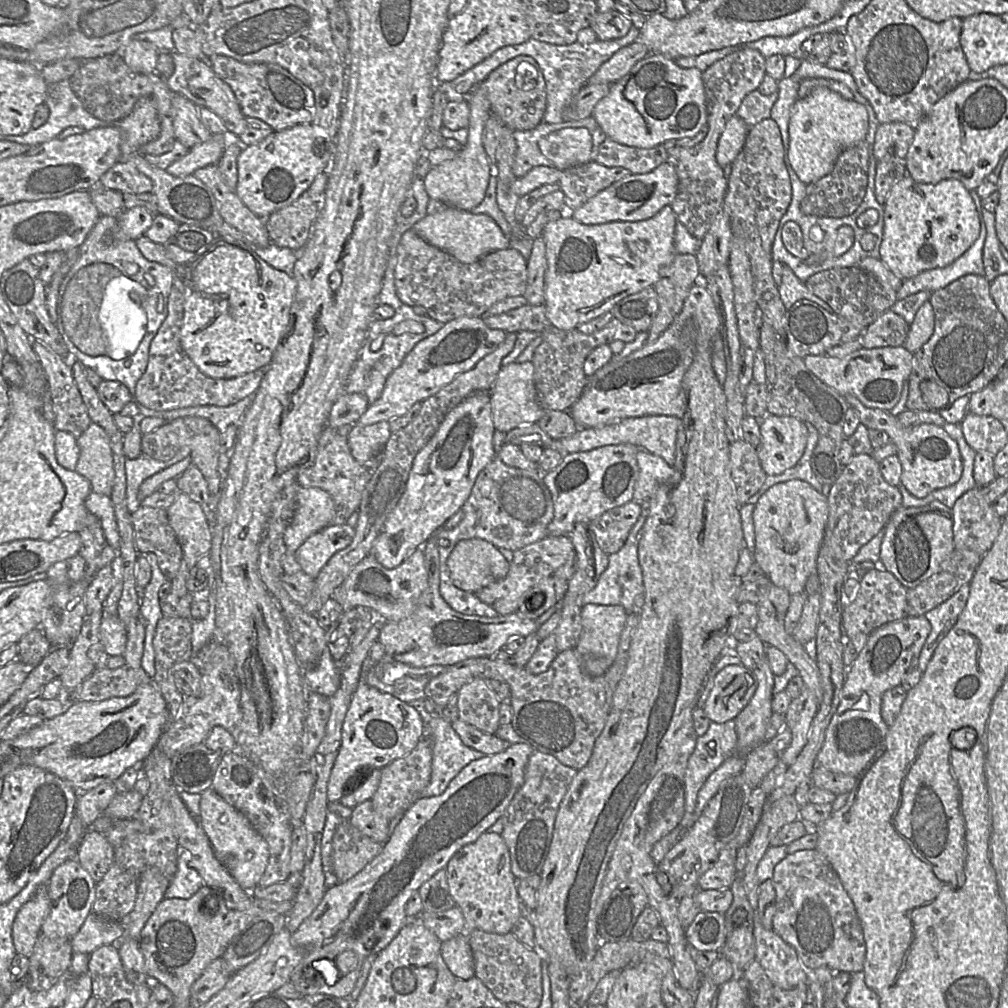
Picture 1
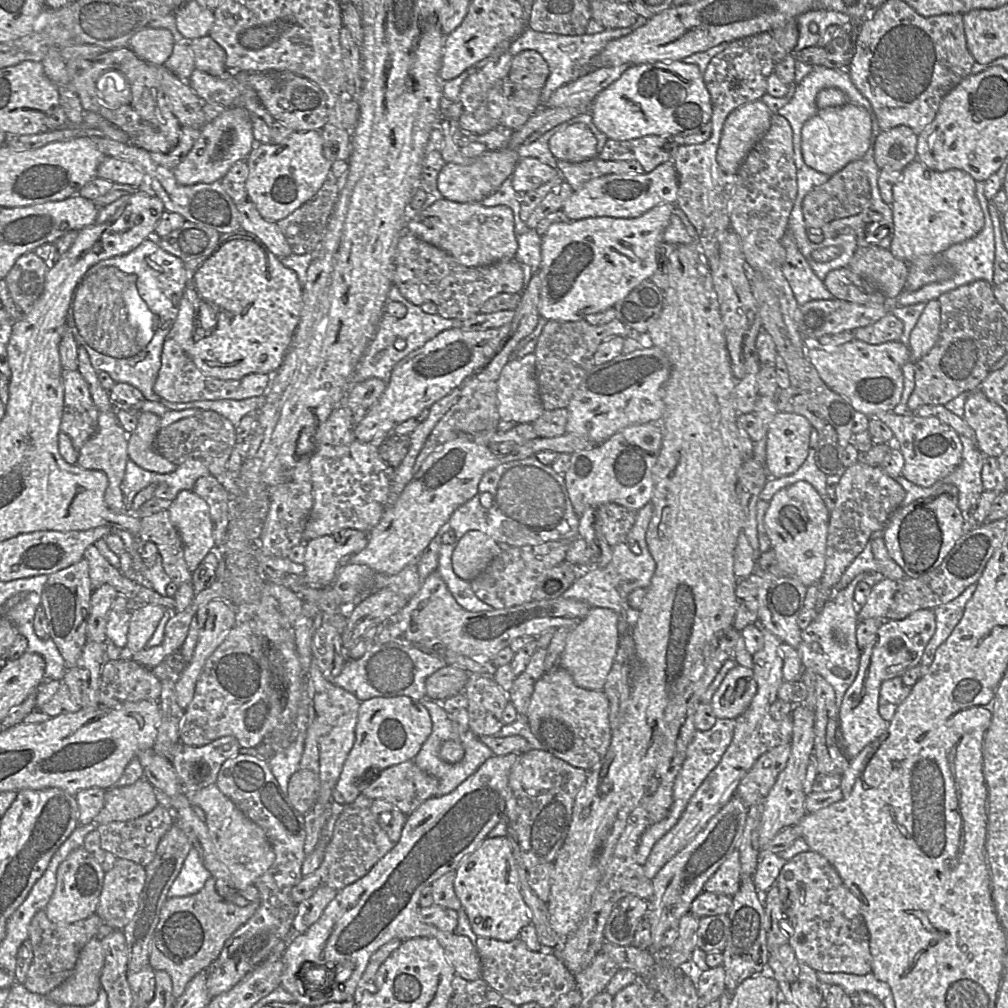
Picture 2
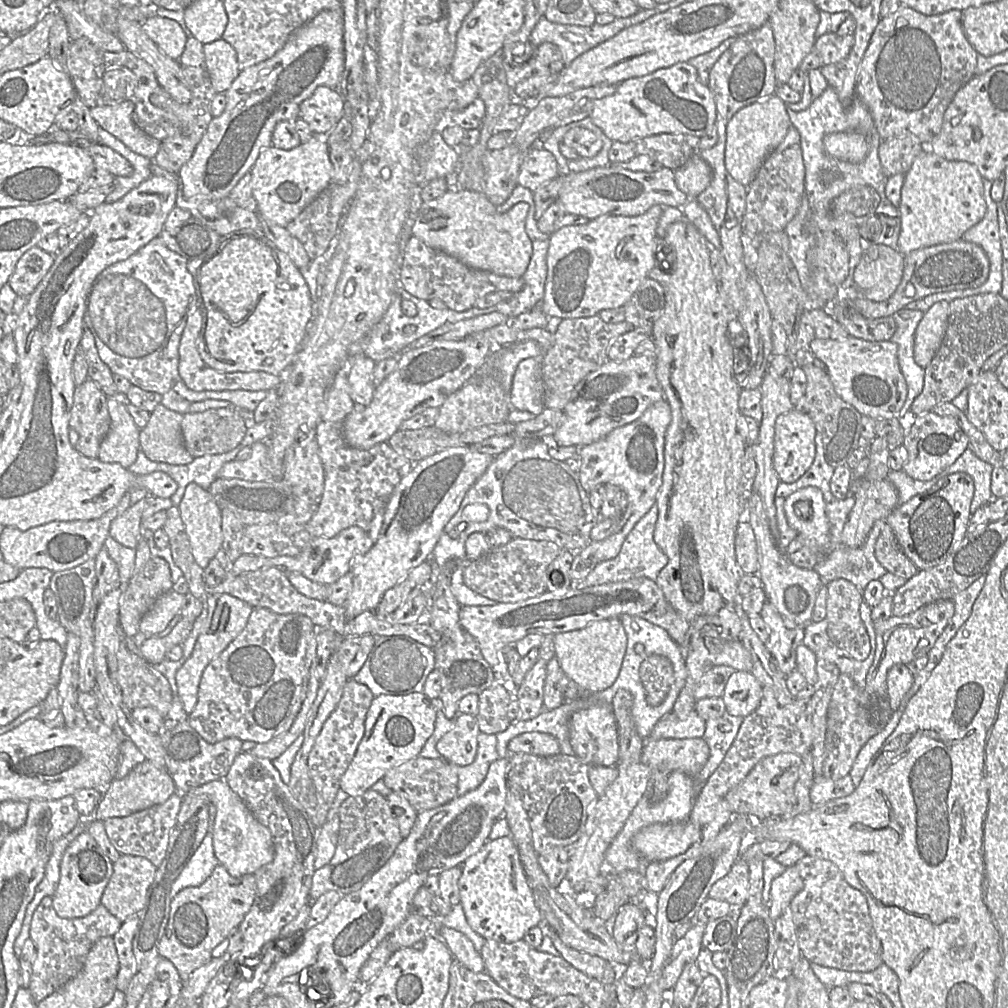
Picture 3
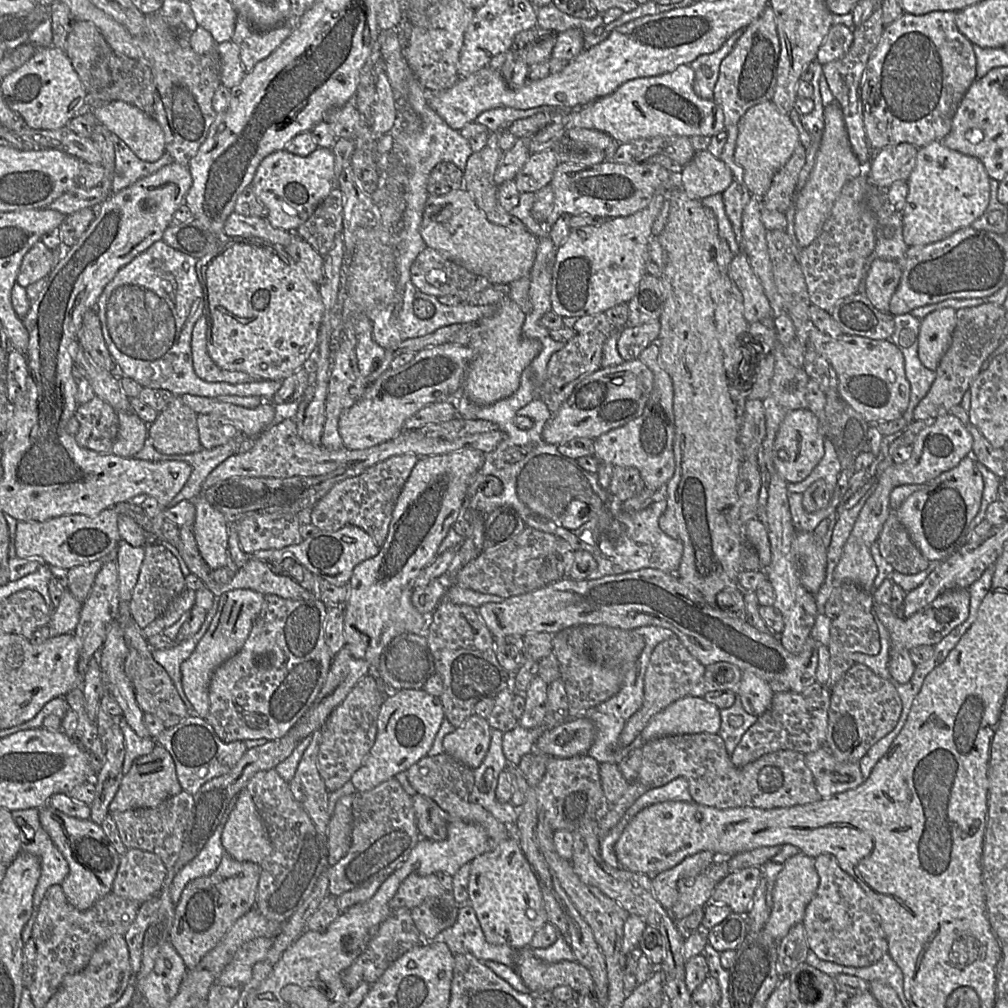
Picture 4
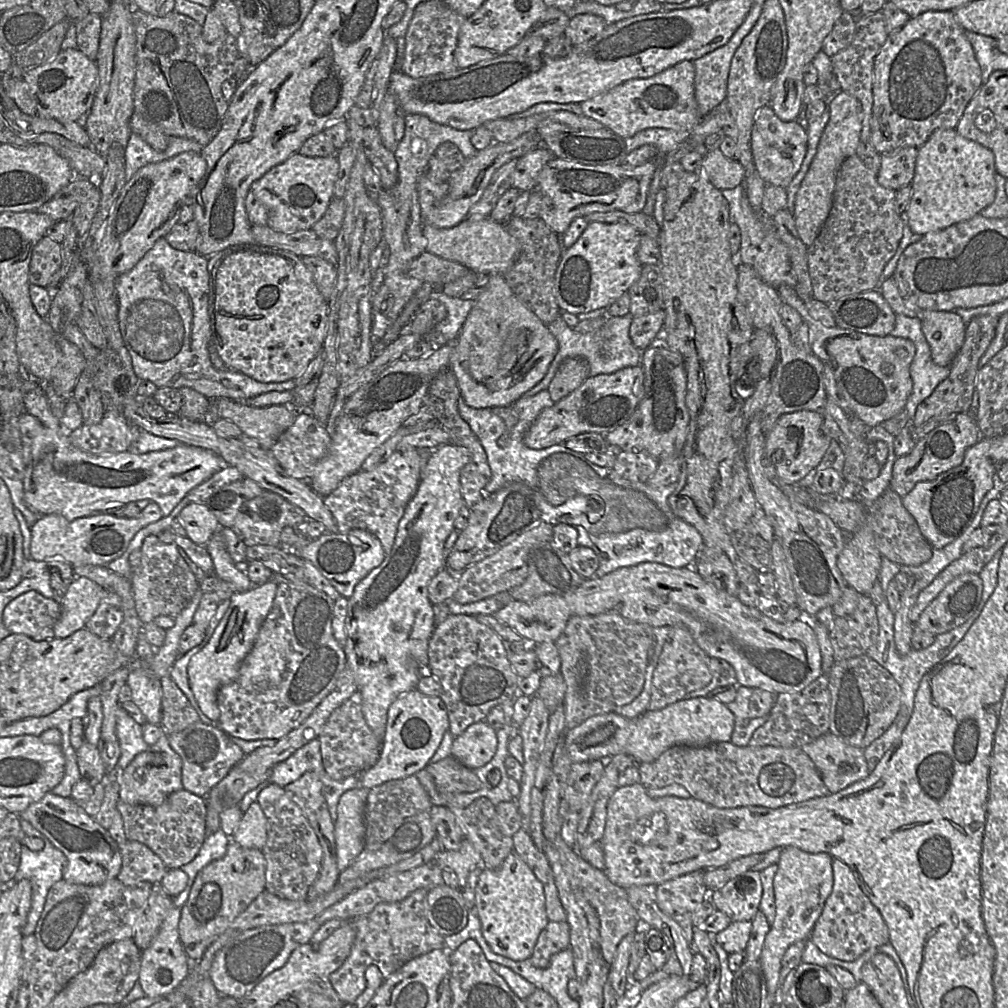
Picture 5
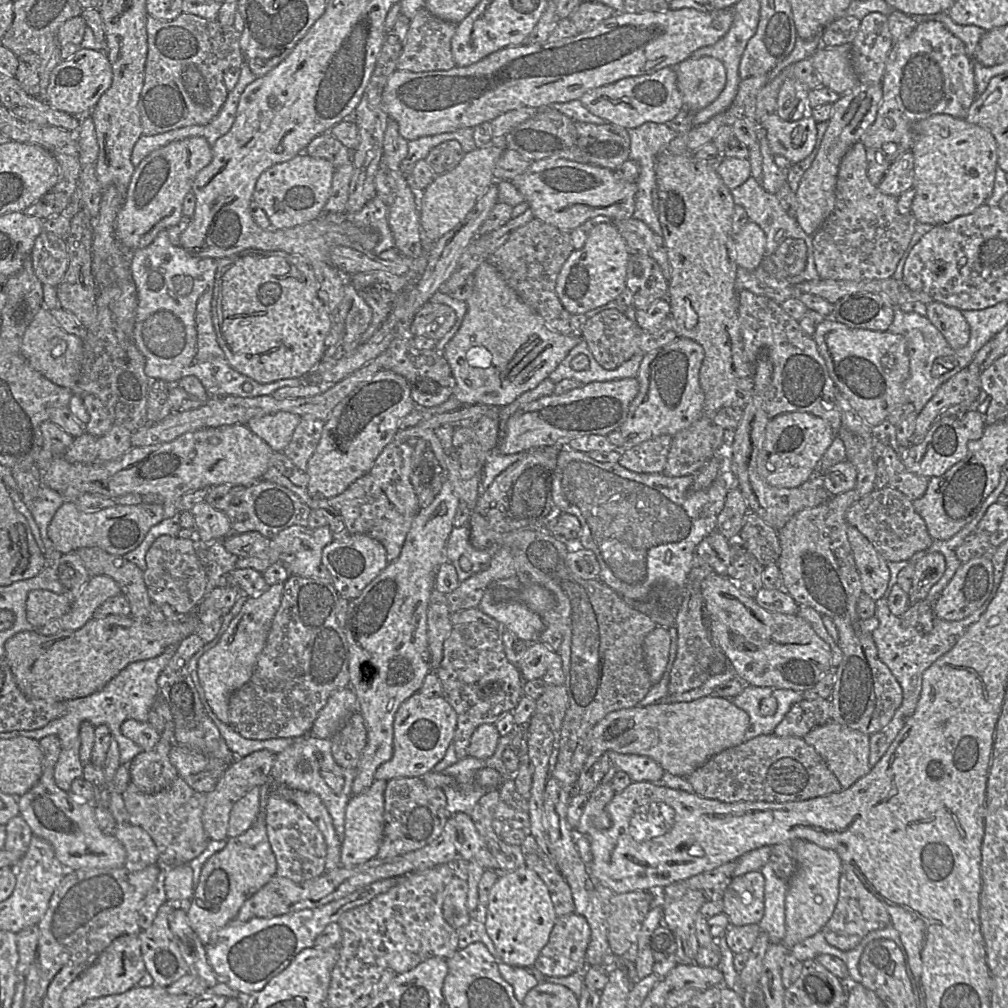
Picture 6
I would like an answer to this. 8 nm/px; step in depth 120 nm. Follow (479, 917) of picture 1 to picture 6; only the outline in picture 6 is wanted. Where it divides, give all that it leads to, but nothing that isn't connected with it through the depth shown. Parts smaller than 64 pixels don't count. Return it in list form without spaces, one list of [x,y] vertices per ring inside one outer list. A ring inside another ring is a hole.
[[[525,866],[513,872],[499,873],[499,878],[489,894],[485,927],[503,963],[513,967],[534,967],[541,950],[549,940],[557,918],[549,890],[536,872]]]

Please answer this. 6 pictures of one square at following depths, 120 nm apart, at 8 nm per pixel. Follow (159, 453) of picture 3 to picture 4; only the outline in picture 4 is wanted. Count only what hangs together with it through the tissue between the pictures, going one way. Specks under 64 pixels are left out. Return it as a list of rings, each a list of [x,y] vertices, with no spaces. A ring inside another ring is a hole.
[[[175,396],[148,426],[148,439],[162,454],[196,453],[203,449],[197,417],[198,414],[183,403],[181,396]]]

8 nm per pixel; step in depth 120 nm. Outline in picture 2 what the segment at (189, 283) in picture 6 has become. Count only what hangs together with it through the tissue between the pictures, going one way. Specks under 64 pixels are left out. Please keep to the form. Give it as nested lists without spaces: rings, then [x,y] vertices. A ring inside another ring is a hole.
[[[154,237],[144,240],[131,252],[93,265],[79,281],[67,312],[67,328],[78,346],[88,352],[95,370],[106,372],[116,382],[128,383],[141,391],[147,401],[160,402],[153,390],[161,367],[165,337],[173,326],[181,298],[188,287],[184,262],[164,251]]]

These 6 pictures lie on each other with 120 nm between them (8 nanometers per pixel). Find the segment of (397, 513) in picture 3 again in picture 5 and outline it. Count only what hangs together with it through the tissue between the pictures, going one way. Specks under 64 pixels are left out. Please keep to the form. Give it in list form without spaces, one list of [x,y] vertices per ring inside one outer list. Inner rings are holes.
[[[451,443],[431,451],[417,491],[399,522],[391,551],[378,567],[356,585],[353,595],[348,598],[344,644],[347,666],[353,674],[357,690],[362,695],[365,721],[380,743],[384,738],[390,705],[401,694],[416,689],[420,678],[428,671],[428,645],[435,628],[434,605],[428,598],[428,585],[445,567],[445,542],[455,529],[454,521],[465,505],[461,493],[460,473],[470,460],[471,452],[466,447]]]

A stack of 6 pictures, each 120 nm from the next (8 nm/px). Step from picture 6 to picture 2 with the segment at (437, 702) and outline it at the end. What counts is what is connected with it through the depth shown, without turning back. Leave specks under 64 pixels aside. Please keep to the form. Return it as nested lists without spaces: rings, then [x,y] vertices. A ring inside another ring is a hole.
[[[395,696],[373,697],[362,701],[358,711],[355,741],[333,788],[332,800],[342,805],[351,804],[360,795],[363,787],[379,776],[380,771],[413,760],[431,730],[430,714],[419,700]]]

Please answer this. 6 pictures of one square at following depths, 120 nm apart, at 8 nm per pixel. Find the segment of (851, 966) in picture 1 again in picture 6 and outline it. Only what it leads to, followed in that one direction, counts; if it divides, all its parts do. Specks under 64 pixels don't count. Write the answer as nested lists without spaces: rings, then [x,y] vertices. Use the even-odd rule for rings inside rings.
[[[842,863],[839,878],[839,896],[835,910],[821,929],[828,944],[842,951],[855,948],[870,932],[886,928],[890,924],[890,916],[884,905],[863,885],[854,869]]]

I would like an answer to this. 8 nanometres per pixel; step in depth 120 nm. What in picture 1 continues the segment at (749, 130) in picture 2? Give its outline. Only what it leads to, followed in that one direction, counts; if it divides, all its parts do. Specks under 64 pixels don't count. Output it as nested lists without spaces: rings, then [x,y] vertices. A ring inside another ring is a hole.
[[[736,114],[729,118],[722,131],[716,150],[716,161],[721,168],[730,166],[742,150],[750,127]]]

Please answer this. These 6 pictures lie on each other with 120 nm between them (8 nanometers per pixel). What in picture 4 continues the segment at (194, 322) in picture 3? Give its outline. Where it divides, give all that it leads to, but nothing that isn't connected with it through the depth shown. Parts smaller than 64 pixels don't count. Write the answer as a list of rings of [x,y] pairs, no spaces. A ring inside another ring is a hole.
[[[202,315],[195,323],[195,326],[192,332],[192,339],[191,339],[193,368],[194,368],[196,375],[200,379],[206,382],[211,382],[211,383],[226,382],[229,384],[242,384],[242,383],[252,382],[254,380],[263,380],[263,379],[254,379],[253,377],[251,377],[245,372],[228,371],[216,365],[207,352],[206,332],[207,332],[206,317]]]

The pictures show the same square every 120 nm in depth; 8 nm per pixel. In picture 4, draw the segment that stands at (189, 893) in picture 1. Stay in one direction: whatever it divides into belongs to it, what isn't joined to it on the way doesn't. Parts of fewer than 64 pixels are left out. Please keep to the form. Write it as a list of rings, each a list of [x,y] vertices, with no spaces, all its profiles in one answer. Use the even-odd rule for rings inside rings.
[[[230,805],[218,827],[200,853],[186,864],[174,877],[170,887],[170,895],[174,905],[179,902],[181,894],[188,883],[197,878],[210,875],[220,865],[225,854],[221,843],[222,829],[232,810],[233,805]]]

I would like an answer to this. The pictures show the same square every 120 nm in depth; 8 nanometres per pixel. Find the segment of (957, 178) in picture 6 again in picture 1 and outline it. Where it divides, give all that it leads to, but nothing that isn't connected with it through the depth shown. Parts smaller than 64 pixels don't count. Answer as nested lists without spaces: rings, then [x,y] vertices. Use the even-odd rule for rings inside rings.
[[[905,168],[905,175],[891,188],[883,208],[884,229],[879,247],[879,259],[902,280],[949,265],[966,252],[980,234],[976,205],[970,192],[956,179],[945,179],[936,184],[918,183],[907,174]]]

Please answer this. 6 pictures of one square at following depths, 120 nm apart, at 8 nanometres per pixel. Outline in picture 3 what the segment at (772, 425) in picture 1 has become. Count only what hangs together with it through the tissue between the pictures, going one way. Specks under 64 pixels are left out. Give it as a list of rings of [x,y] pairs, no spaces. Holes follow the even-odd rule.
[[[790,410],[775,421],[773,467],[785,483],[798,480],[812,465],[816,428],[805,413]]]

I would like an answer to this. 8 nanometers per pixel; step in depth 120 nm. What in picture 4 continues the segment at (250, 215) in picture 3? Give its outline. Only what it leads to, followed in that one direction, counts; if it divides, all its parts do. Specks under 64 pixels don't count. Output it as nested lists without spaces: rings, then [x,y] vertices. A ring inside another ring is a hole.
[[[236,212],[227,218],[223,229],[224,238],[255,237],[283,247],[290,244],[294,234],[273,227],[265,217],[245,216]]]

